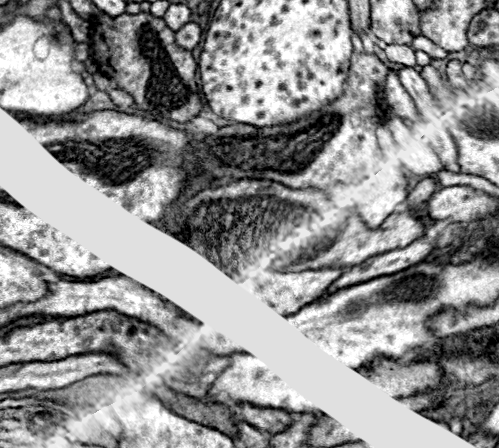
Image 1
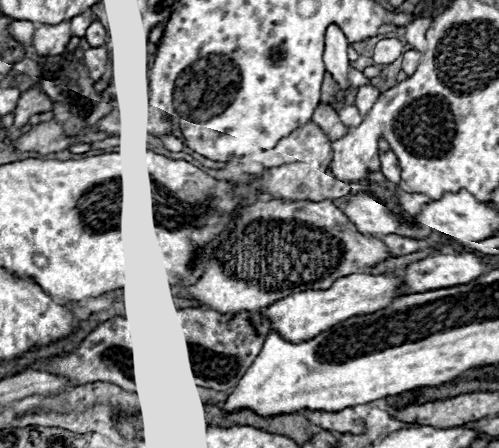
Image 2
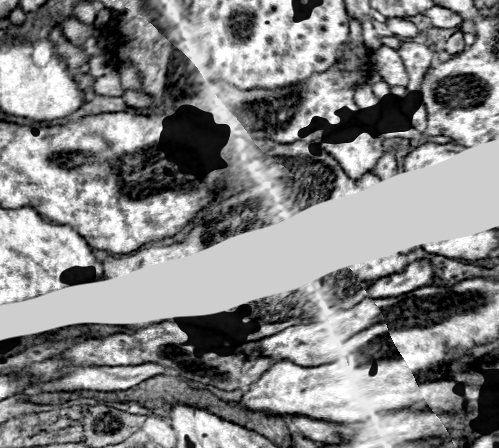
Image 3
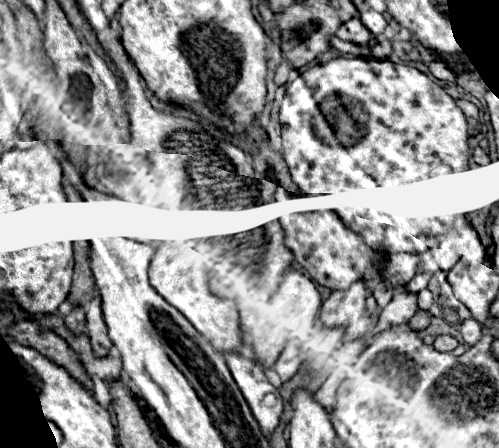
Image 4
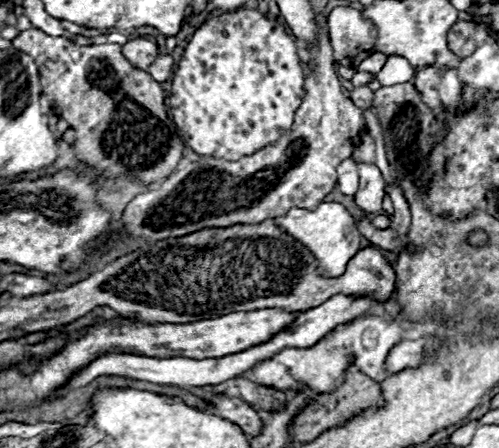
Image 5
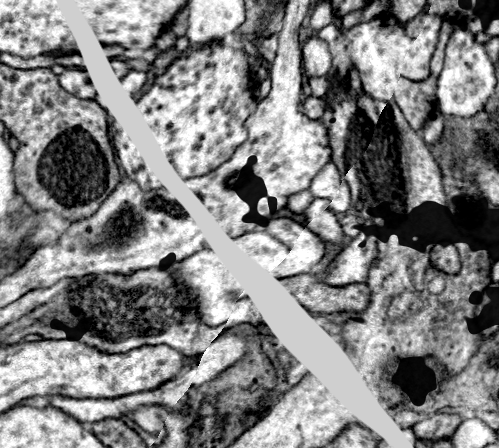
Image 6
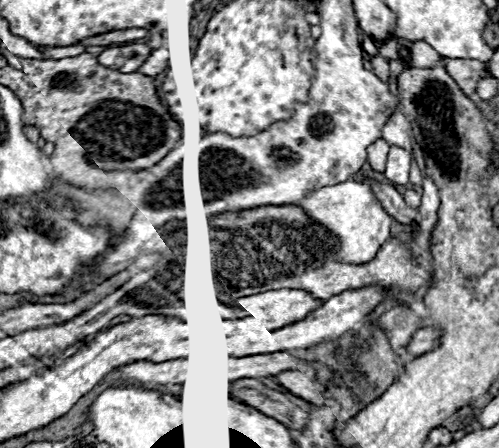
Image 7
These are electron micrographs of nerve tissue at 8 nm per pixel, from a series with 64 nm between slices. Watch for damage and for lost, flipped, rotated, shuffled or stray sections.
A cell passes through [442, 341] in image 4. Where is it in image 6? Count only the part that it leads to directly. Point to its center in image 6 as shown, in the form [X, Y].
[417, 102]

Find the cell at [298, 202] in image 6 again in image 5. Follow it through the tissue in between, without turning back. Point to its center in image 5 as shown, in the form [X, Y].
[348, 171]

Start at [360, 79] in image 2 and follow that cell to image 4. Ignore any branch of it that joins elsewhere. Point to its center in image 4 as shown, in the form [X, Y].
[420, 281]

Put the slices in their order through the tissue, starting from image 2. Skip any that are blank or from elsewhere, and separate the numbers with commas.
2, 4, 3, 1, 5, 7, 6

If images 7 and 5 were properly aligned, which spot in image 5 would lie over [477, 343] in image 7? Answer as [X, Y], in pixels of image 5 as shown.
[450, 362]

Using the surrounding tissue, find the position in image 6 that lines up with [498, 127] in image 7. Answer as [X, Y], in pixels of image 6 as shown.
[442, 173]

